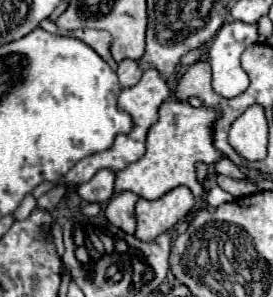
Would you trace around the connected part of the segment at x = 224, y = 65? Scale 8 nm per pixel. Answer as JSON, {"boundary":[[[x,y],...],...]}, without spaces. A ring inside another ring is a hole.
{"boundary":[[[231,21],[221,27],[209,47],[209,63],[213,69],[213,89],[221,97],[237,97],[247,85],[249,77],[241,67],[241,53],[247,45],[257,41],[257,23]]]}

